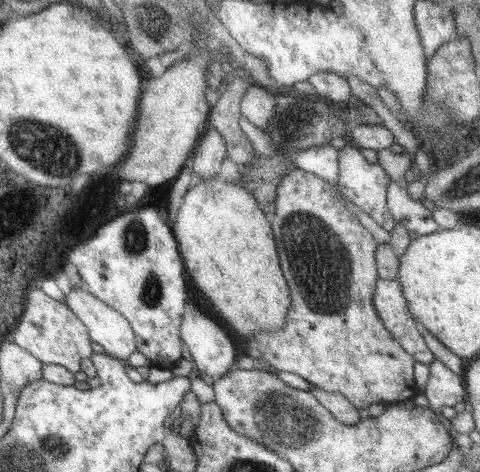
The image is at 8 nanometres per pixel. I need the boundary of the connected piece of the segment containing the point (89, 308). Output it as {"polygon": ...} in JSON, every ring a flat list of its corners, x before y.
{"polygon":[[80,287,72,288,70,293,66,295,66,305,85,324,91,340,102,346,107,356,127,363,130,355,137,351,135,335,126,317,116,309,106,305,102,300,98,300,90,291,84,291]]}

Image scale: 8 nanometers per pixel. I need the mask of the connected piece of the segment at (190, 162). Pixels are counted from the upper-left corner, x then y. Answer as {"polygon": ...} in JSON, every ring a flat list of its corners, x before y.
{"polygon":[[209,126,195,146,193,155,186,161,185,168,192,169,198,180,217,177,222,160,227,158,226,142,216,127]]}

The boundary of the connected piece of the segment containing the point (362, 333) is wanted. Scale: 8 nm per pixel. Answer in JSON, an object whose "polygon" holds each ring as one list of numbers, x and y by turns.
{"polygon":[[296,168,282,174,274,204,276,212,270,221,292,304,283,328,275,332,258,332,250,339,261,352,265,367,296,374,312,387,345,397,358,409,382,402,413,400,419,393,413,376,416,361,385,328,371,299,379,279,375,257,379,242,362,226,360,218,346,208,346,196,342,195,338,185,332,186,330,182,306,170]]}

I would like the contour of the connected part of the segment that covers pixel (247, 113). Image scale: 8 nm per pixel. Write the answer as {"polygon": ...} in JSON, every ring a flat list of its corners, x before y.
{"polygon":[[252,85,245,102,241,105,241,115,256,127,267,132,268,123,274,115,274,107,276,107,274,90]]}

